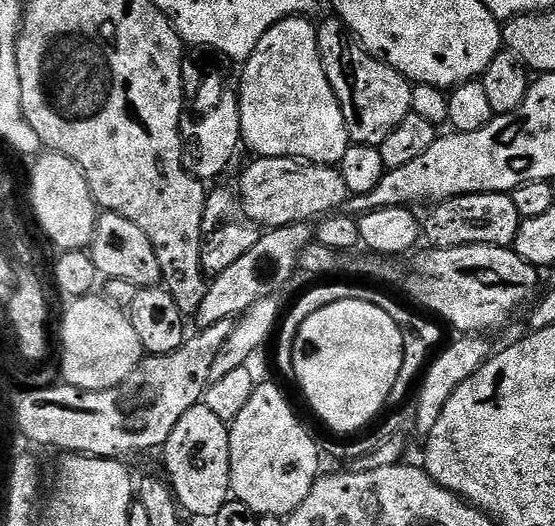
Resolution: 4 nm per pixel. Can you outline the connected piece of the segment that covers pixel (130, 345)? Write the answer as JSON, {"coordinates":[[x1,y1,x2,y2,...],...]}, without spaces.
{"coordinates":[[103,295,70,302,63,313,59,337,63,340,63,377,68,385,89,391,117,387,145,357,141,339,133,331,130,316]]}

